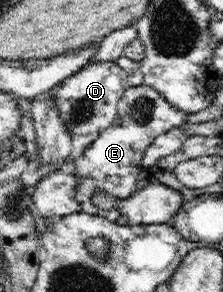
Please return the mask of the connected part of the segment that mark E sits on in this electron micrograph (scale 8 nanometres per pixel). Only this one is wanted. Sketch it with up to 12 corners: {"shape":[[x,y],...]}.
{"shape":[[143,83],[74,159],[83,213],[115,222],[91,195],[134,192],[149,144],[189,114]]}

